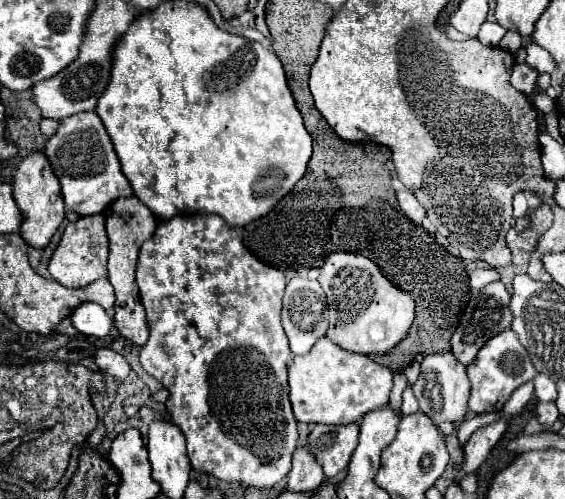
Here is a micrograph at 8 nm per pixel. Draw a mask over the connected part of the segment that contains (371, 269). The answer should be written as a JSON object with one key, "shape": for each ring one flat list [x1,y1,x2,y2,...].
{"shape":[[334,252,320,268,320,286,328,296,330,330,328,338,344,350,362,354,392,350,410,330,414,320,414,300,410,294,392,286,380,268,366,256]]}

